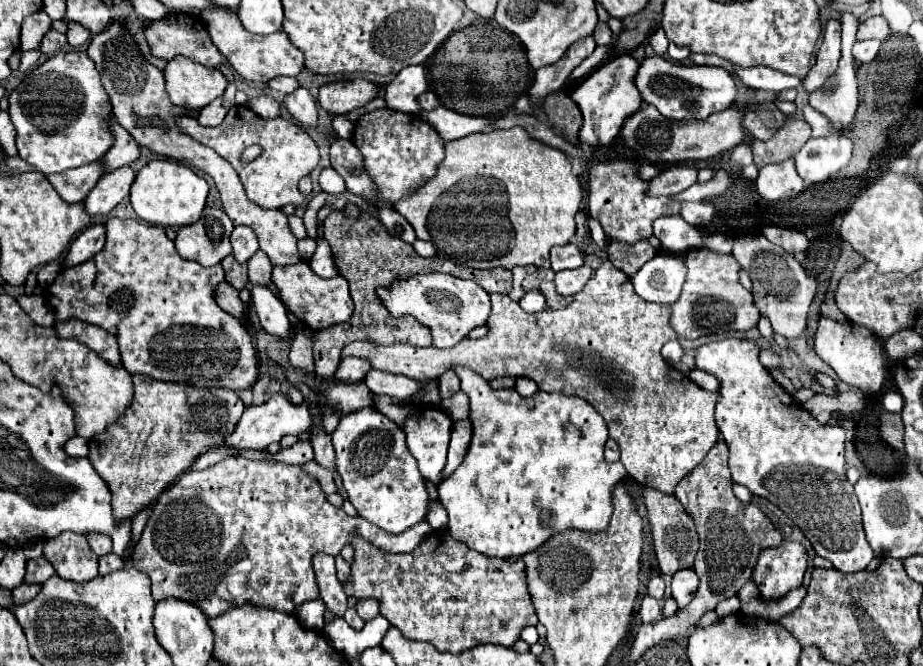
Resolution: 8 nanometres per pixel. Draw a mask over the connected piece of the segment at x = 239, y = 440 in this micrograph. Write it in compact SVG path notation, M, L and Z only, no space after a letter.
M275 393L267 403L259 407L247 407L241 421L237 423L235 431L227 435L225 447L235 447L235 449L257 449L263 451L267 449L273 441L281 441L285 435L299 435L303 431L309 431L313 423L313 417L309 415L309 409L303 405L293 405L283 393Z

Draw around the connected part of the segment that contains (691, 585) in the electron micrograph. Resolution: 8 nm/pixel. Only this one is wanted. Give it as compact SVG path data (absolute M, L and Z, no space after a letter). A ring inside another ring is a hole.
M679 569L673 575L671 589L673 589L673 599L677 601L679 607L689 605L689 601L693 599L693 595L697 591L697 585L699 585L699 579L693 569Z

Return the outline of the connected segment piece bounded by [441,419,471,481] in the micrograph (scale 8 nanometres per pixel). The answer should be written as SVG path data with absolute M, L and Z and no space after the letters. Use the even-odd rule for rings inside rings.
M469 419L457 421L453 425L453 435L451 435L451 445L449 445L449 459L447 459L447 465L441 471L441 481L447 479L461 465L461 459L465 457L465 451L469 447L469 439L471 439Z

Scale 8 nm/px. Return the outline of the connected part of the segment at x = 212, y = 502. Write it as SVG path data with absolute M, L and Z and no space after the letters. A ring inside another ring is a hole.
M229 457L229 459L225 459L225 461L221 461L221 463L213 465L213 467L207 467L205 471L187 471L187 473L183 473L169 489L165 489L165 491L159 495L159 499L157 499L155 505L153 505L151 517L149 517L145 529L143 529L143 535L141 535L139 543L135 545L131 563L133 563L139 571L143 571L143 573L149 575L149 579L151 579L151 593L153 593L153 599L155 599L155 601L161 601L161 599L167 599L167 597L181 599L181 601L187 601L187 603L197 605L209 619L211 619L211 617L219 617L219 615L223 615L225 611L229 611L231 607L239 607L239 605L245 605L245 603L255 605L255 607L265 607L265 609L283 611L283 613L293 613L301 603L319 599L319 587L317 587L317 581L315 581L313 567L311 567L311 559L313 559L311 555L323 551L323 553L329 553L329 555L337 557L337 555L341 553L343 545L347 545L349 539L351 539L353 535L361 535L363 539L367 539L369 543L373 543L373 545L377 545L377 547L383 547L385 551L409 553L409 551L413 551L413 547L417 547L417 543L421 543L421 539L423 539L429 531L431 531L431 527L429 527L425 521L421 521L421 523L409 527L407 531L393 535L393 533L383 531L381 527L377 527L377 525L373 525L373 523L361 519L361 517L349 517L343 509L337 509L337 507L333 507L331 503L327 503L325 493L323 493L321 485L317 483L317 479L311 477L311 475L307 475L307 473L301 469L301 465L285 465L285 463L279 463L279 461L249 461L249 459L245 459L245 457ZM235 573L243 573L243 575L247 577L247 581L249 581L249 583L247 583L247 591L245 591L241 597L233 597L233 595L229 593L229 589L227 589L227 577L229 577L229 575L235 575Z

